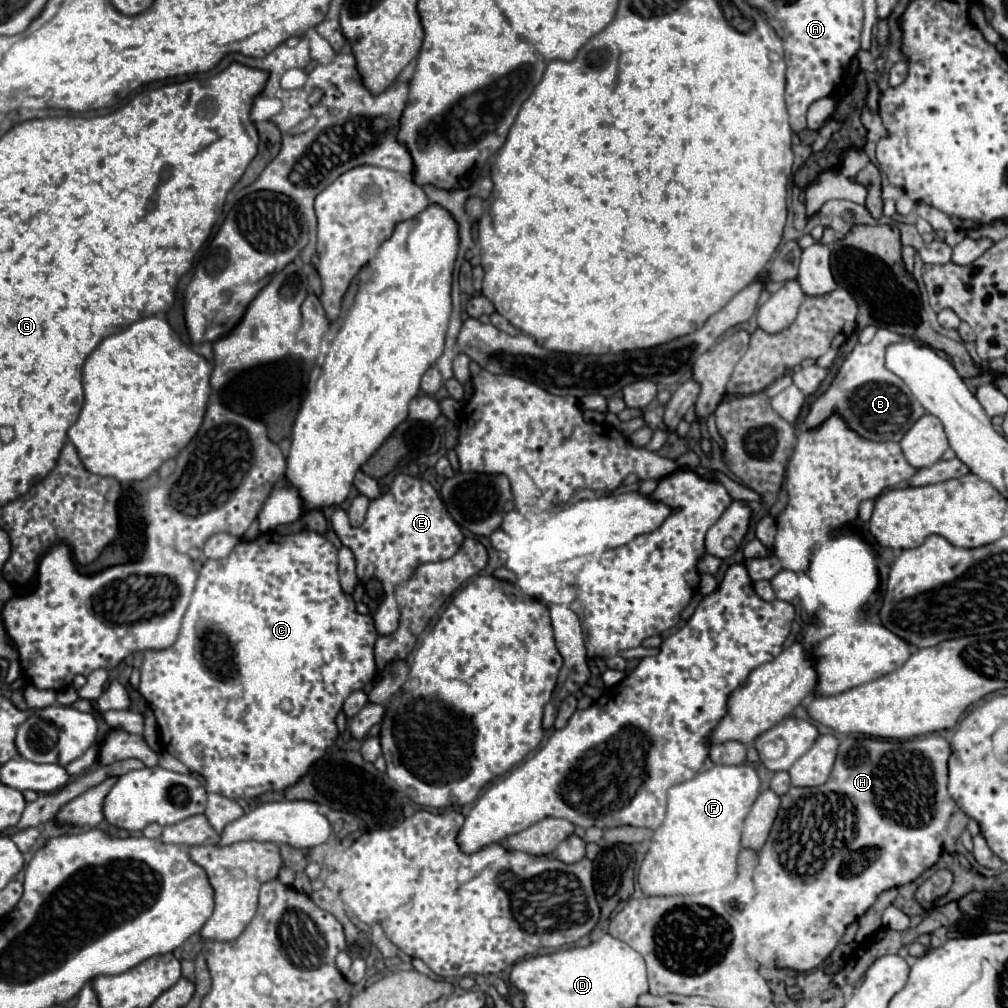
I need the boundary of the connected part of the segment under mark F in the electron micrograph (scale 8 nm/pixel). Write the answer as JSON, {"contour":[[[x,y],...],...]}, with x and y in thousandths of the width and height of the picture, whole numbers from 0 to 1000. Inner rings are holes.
{"contour":[[[704,753],[697,755],[693,769],[680,777],[672,777],[664,783],[664,799],[660,814],[650,822],[646,840],[634,862],[634,880],[640,888],[688,888],[699,886],[723,878],[731,868],[731,846],[735,844],[735,820],[743,801],[755,786],[755,775],[747,758],[729,757],[709,759]]]}

